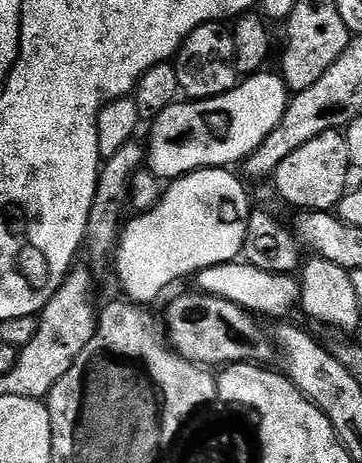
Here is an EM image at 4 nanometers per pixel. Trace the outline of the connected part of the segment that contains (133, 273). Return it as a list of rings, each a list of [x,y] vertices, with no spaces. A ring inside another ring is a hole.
[[[200,169],[188,173],[176,180],[171,186],[169,184],[163,190],[163,195],[152,210],[135,214],[133,216],[134,219],[130,220],[129,218],[125,222],[125,225],[119,232],[118,248],[114,254],[114,266],[116,265],[118,279],[123,289],[121,292],[125,298],[133,303],[141,303],[143,305],[153,304],[152,301],[159,297],[161,291],[174,284],[176,281],[188,275],[190,275],[190,277],[195,276],[198,272],[218,264],[235,262],[237,258],[241,256],[243,243],[247,237],[247,222],[250,219],[252,204],[250,204],[248,193],[244,187],[245,182],[240,177],[239,179],[234,174],[224,169]]]

